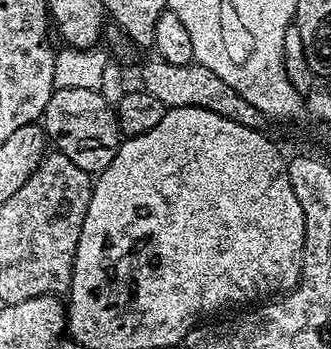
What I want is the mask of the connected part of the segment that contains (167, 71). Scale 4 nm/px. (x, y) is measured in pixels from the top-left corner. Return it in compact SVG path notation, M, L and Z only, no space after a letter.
M152 59L143 69L142 88L146 92L157 95L167 109L180 109L181 107L197 107L205 111L213 111L213 115L221 115L221 119L229 119L233 123L241 123L241 127L262 130L265 118L262 111L253 107L253 103L241 99L221 75L213 75L209 67L204 65L174 65L168 61Z

